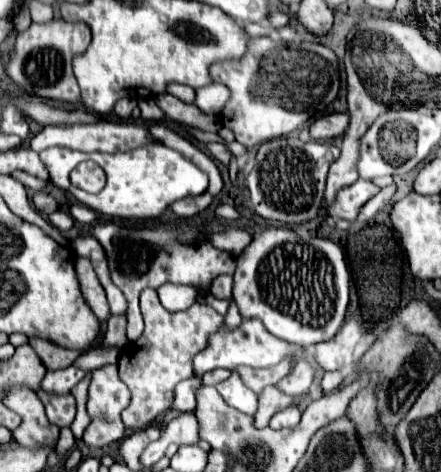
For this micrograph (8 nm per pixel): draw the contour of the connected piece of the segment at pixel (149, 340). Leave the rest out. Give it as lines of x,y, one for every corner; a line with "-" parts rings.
146,288
140,294
140,308
144,316
144,334
122,348
118,360
120,380
128,386
132,400
122,412
122,422
128,430
140,430
152,424
174,402
174,388
178,382
192,378
192,358
204,350
208,338
222,326
222,316
204,304
194,304
184,312
168,312
154,288

